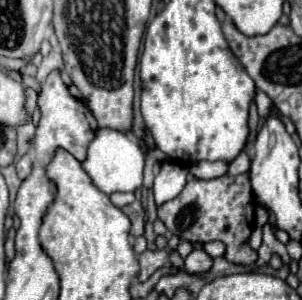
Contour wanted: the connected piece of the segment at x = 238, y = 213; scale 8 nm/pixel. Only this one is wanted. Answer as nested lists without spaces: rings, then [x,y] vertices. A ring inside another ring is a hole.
[[[249,172],[238,176],[220,176],[212,180],[190,180],[184,190],[164,202],[158,208],[158,218],[166,228],[188,242],[212,242],[220,240],[226,244],[224,258],[232,264],[254,264],[258,254],[250,248],[248,238],[254,230],[254,194],[252,192]]]

